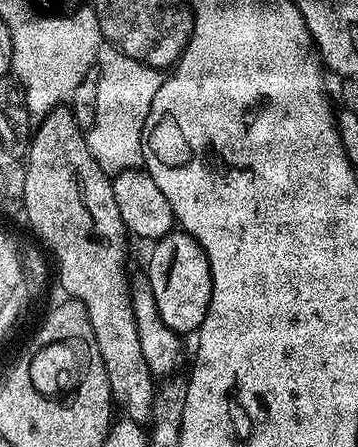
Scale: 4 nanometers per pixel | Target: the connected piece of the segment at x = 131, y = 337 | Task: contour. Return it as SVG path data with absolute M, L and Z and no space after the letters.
M71 105L56 106L47 116L39 119L28 150L32 153L32 166L25 168L29 171L27 194L32 221L40 227L44 237L51 239L56 246L63 267L64 285L88 302L98 335L98 350L106 368L106 376L110 380L115 405L119 409L121 406L131 421L147 423L152 417L152 401L156 399L158 382L146 364L146 356L142 356L142 340L138 340L130 281L128 282L128 274L124 271L124 257L128 254L130 235L122 224L122 215L119 214L118 204L114 200L112 178L100 167L98 160L89 158L88 139L85 131L74 120Z

